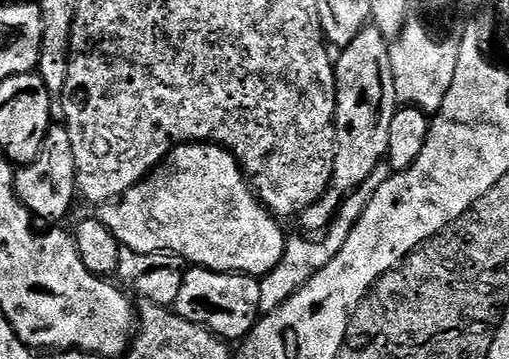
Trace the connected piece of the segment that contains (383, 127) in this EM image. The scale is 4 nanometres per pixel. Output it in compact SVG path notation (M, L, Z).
M360 34L355 37L335 60L336 66L336 159L332 172L333 189L327 191L316 204L311 205L306 212L300 216L300 223L308 231L327 230L335 218L342 203L342 195L346 195L357 186L365 182L373 173L378 163L381 162L388 153L390 141L390 125L393 123L393 116L396 114L398 102L393 83L393 67L390 65L389 51L391 44L384 36L377 34L376 41L364 41L365 36Z

